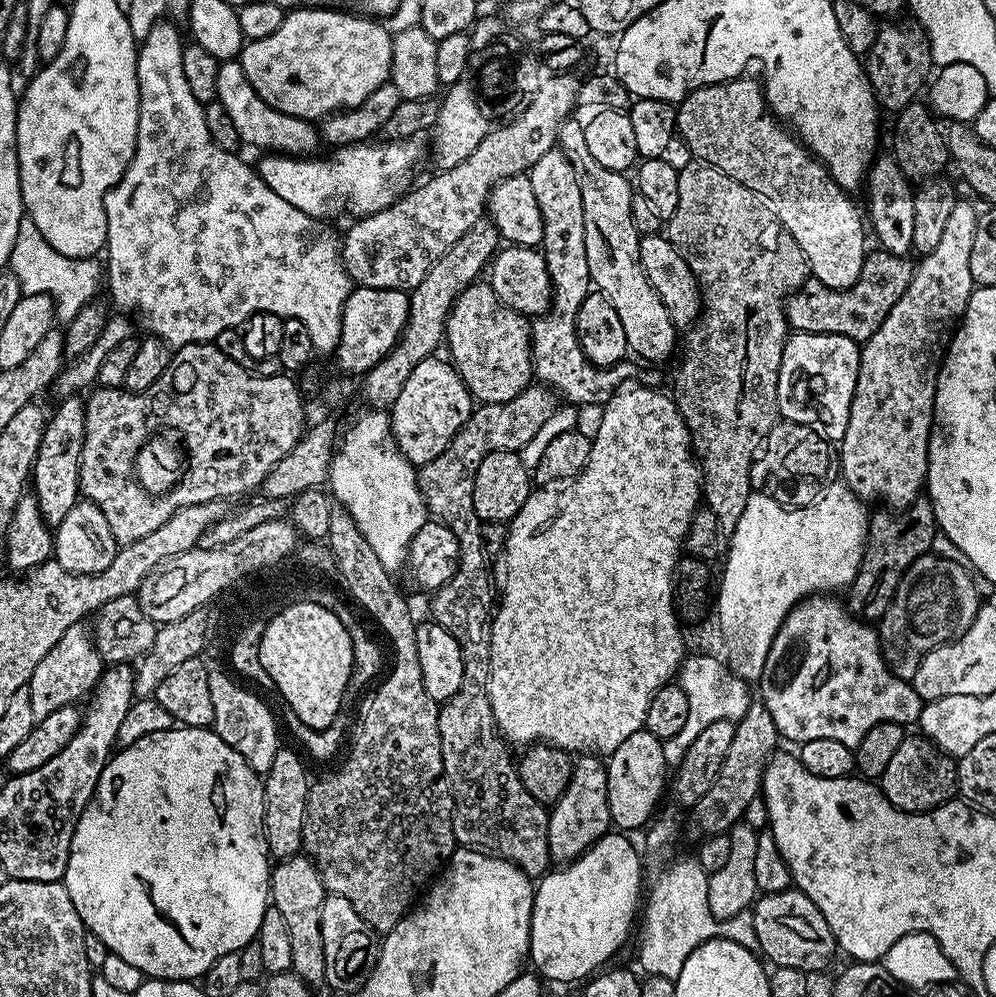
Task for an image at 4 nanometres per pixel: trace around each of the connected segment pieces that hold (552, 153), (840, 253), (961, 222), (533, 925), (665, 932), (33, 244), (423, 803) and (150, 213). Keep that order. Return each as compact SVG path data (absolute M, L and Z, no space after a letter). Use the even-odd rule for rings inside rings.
M559 147L552 148L546 154L542 154L542 158L538 158L538 162L534 162L534 166L528 169L526 175L530 178L534 198L538 198L538 210L542 210L542 222L544 223L542 251L553 287L552 305L548 307L548 311L535 317L530 324L532 370L535 379L543 387L551 390L557 397L563 398L565 396L564 400L569 405L597 404L597 406L603 406L617 392L635 381L632 379L636 376L636 368L634 365L628 364L629 362L612 364L609 368L600 368L588 361L578 342L576 315L593 287L590 262L586 262L586 226L582 218L582 190L578 190L578 178L574 174L574 168Z
M746 77L708 84L688 93L677 105L677 133L687 142L697 161L730 174L730 178L742 182L742 186L754 190L768 203L794 242L802 246L811 279L831 288L854 286L858 282L858 274L862 274L866 255L866 220L861 209L860 212L856 209L853 197L840 188L838 182L834 182L828 169L773 116L764 98L763 85L757 79Z
M964 198L957 199L938 246L926 253L921 264L915 265L910 286L906 286L902 298L894 302L890 314L886 314L886 322L874 330L871 338L863 341L850 418L846 422L846 434L838 441L838 472L844 475L841 476L843 483L861 502L881 500L884 503L881 505L899 510L913 504L925 487L936 379L940 377L940 365L954 335L953 325L963 317L974 291L970 278L970 249L974 246L977 215L977 209L972 209Z
M609 831L578 859L553 867L539 877L532 898L528 955L531 967L545 981L587 981L627 942L628 931L632 923L634 928L642 908L640 883L644 872L635 846L624 836Z
M695 858L688 860L676 860L669 868L664 868L660 872L660 877L652 884L652 893L647 893L646 903L642 908L642 923L640 928L640 964L645 969L647 975L658 976L660 978L670 978L676 981L682 974L682 966L686 958L699 944L705 944L707 940L721 939L730 942L738 942L738 946L756 948L756 935L752 925L751 911L739 912L734 918L719 920L710 914L708 906L708 878L709 873L702 870L702 866Z
M28 215L22 218L18 226L18 238L14 238L14 250L8 259L11 275L20 283L21 293L26 296L48 293L56 307L56 319L60 322L72 320L82 306L97 299L99 292L96 291L102 288L102 264L98 261L96 258L75 260L66 258L66 254L58 254L58 250L42 238L38 226L34 226Z
M339 506L333 507L326 540L331 547L333 557L340 559L341 556L342 559L348 560L348 564L344 564L340 568L340 580L344 583L345 590L376 619L377 626L384 631L384 636L388 639L389 646L392 647L392 669L387 669L386 675L375 685L377 688L361 702L360 713L355 713L354 731L350 736L350 742L352 738L352 749L349 750L348 757L344 760L344 765L333 776L328 776L325 780L318 781L317 784L315 781L309 787L308 797L306 798L306 818L302 826L303 851L309 860L315 862L316 869L320 872L320 880L331 895L346 898L346 902L350 902L350 906L354 906L354 910L358 910L362 922L366 922L366 926L371 928L373 932L387 934L390 930L394 930L394 926L398 926L398 922L408 915L410 909L417 903L422 889L451 860L453 852L458 847L456 835L452 829L452 810L454 807L452 791L449 790L448 782L443 777L442 742L438 738L438 714L440 710L437 701L432 700L430 694L426 694L426 686L422 682L422 666L418 666L418 648L416 646L417 621L415 619L412 620L412 612L408 609L408 604L404 601L403 594L392 585L393 577L382 566L382 562L378 562L378 554L374 554L374 550L370 550L370 542L366 542L366 538L362 538L362 532L358 530L356 523L350 518L350 514L345 508Z
M161 22L146 34L146 38L139 45L136 53L136 73L138 74L138 94L140 95L140 109L138 110L138 134L136 135L136 149L132 161L122 178L111 188L104 199L106 210L106 226L108 227L108 264L106 260L106 292L112 295L111 303L117 304L119 311L131 314L145 329L158 340L163 340L169 349L175 350L187 344L206 344L215 342L222 330L239 329L256 312L269 312L284 320L297 320L310 330L312 347L317 353L335 353L340 346L340 331L342 330L342 314L344 303L353 290L351 278L346 274L344 263L340 257L339 235L335 236L327 227L325 221L317 220L306 215L298 206L290 206L283 198L278 198L266 182L262 182L259 171L252 168L244 160L239 160L236 152L222 150L210 138L210 130L206 130L204 105L199 104L186 83L186 74L182 71L182 54L185 41L180 40L181 29L171 22Z

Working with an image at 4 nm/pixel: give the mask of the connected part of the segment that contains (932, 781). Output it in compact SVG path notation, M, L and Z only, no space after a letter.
M909 735L902 742L902 746L898 746L894 759L890 761L890 766L886 766L878 784L884 797L903 812L931 812L932 809L953 799L956 788L956 764L953 757L945 756L927 739L916 736Z

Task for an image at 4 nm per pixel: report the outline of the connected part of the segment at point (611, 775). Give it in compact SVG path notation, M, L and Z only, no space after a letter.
M647 730L630 734L630 738L626 738L626 742L622 742L622 746L618 746L618 750L614 750L611 756L607 757L606 767L608 769L608 805L613 825L620 830L640 827L643 829L653 819L652 811L660 800L660 791L663 788L665 791L666 788L666 776L664 780L666 765L662 741Z

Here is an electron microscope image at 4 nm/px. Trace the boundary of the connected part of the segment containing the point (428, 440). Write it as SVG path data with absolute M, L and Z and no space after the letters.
M429 358L414 366L414 374L406 378L402 394L398 394L390 406L392 436L402 455L414 466L434 462L434 458L438 458L438 454L450 446L458 430L462 430L474 411L474 399L463 377L447 359L436 359Z

